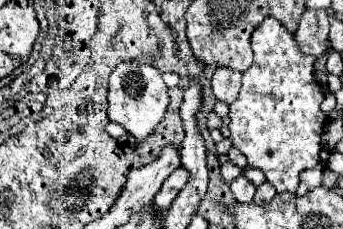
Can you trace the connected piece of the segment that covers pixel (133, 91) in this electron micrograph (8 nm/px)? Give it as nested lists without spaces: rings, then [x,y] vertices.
[[[121,62],[113,70],[109,78],[107,100],[109,100],[109,108],[107,108],[109,120],[121,124],[129,134],[133,134],[137,144],[145,142],[155,132],[169,106],[169,94],[161,78],[161,72],[155,66],[139,64],[139,62]]]

